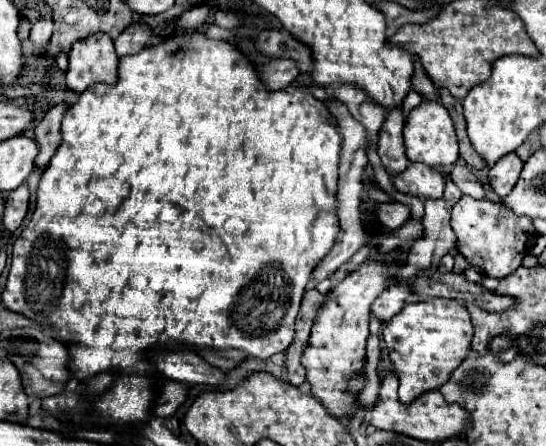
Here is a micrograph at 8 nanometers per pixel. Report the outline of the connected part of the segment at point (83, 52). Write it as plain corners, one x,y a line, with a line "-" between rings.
93,33
75,41
69,51
67,87
73,91
85,91
93,83
115,83
119,69
119,57
113,47
113,39
107,33

